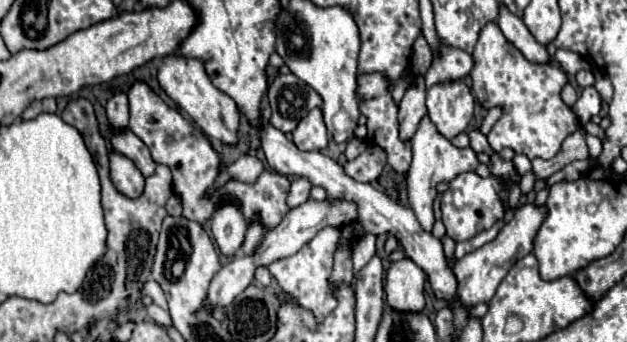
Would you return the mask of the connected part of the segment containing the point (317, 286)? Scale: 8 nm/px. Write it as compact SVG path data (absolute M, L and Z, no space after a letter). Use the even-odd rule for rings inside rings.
M322 229L314 239L310 239L298 253L274 261L268 271L272 273L272 277L278 281L280 289L298 305L314 311L316 319L322 321L322 317L326 317L330 311L334 311L334 307L338 305L336 297L332 295L332 285L330 285L330 271L332 271L332 261L334 261L334 249L338 247L338 233L340 229Z

